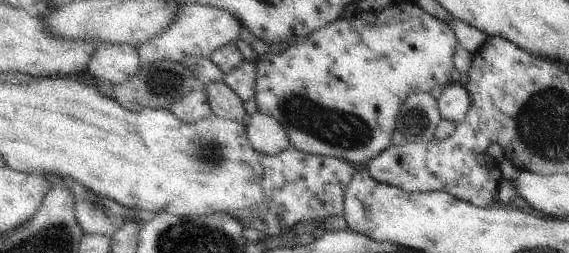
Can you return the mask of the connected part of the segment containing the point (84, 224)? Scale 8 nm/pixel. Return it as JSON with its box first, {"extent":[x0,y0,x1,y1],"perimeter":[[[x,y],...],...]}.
{"extent":[74,201,119,237],"perimeter":[[[87,201],[74,202],[74,218],[80,228],[88,234],[104,234],[111,237],[119,226],[110,216],[106,216],[101,207]]]}

